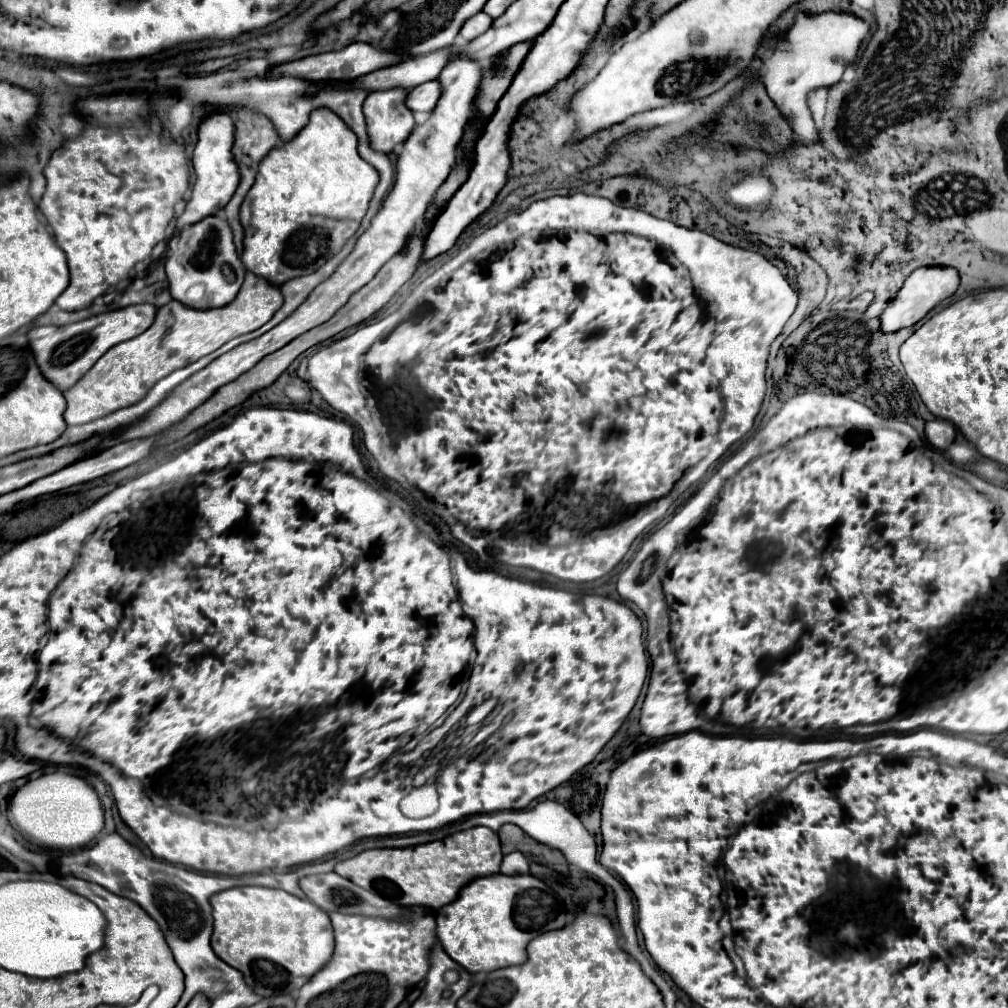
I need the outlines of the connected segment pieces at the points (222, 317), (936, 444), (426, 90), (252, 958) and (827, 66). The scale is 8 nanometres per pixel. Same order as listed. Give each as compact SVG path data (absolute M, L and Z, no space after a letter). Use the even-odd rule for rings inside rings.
M246 273L240 293L226 307L196 311L178 301L166 303L158 309L150 329L130 341L118 343L114 349L108 349L96 361L90 373L86 373L86 377L82 377L78 385L70 387L64 393L68 403L64 413L66 425L84 425L98 417L106 417L122 407L138 403L156 381L170 375L174 369L190 365L208 353L214 353L234 337L260 329L264 323L270 321L270 317L280 309L282 303L284 299L280 289L276 285L268 285L264 279L252 273Z
M942 419L928 421L924 433L926 433L928 443L938 451L946 451L954 443L954 437L956 437L956 431L954 431L952 423L942 421Z
M430 81L430 83L422 83L418 87L414 87L408 97L406 97L406 107L414 113L430 113L436 105L440 97L440 85L438 81Z
M248 885L248 887L232 887L228 891L220 891L212 895L210 905L214 917L214 933L211 937L214 953L228 965L242 971L246 983L262 997L274 997L282 993L294 995L332 957L334 935L332 935L330 917L326 911L322 911L308 899L290 895L284 889Z
M798 11L796 23L788 33L788 41L778 43L770 61L766 61L766 91L788 117L794 133L802 143L818 143L820 137L808 107L808 95L820 87L832 87L840 81L844 69L856 61L860 43L868 31L870 23L852 11Z

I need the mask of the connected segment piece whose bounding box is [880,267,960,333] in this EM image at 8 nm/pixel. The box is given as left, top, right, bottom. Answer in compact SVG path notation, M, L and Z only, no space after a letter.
M920 267L920 269L912 271L908 275L908 279L904 281L902 289L898 291L898 295L888 303L888 307L880 315L882 331L884 333L894 333L894 331L900 331L904 327L910 327L910 325L918 323L940 301L954 295L958 285L960 285L960 275L954 267Z

